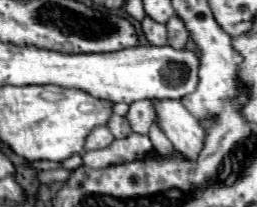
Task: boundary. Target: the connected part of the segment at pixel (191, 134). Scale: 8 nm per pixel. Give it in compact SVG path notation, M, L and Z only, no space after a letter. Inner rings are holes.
M161 99L155 101L157 125L169 137L173 147L189 159L195 159L201 151L201 143L205 139L205 129L199 121L181 105L177 99Z

